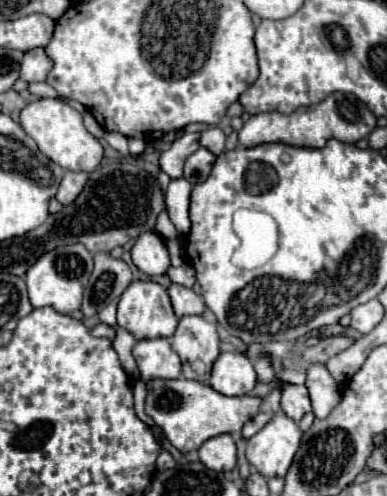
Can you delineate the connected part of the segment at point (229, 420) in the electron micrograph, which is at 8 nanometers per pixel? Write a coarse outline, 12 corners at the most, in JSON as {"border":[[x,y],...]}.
{"border":[[147,382],[145,412],[181,454],[239,434],[259,398]]}

